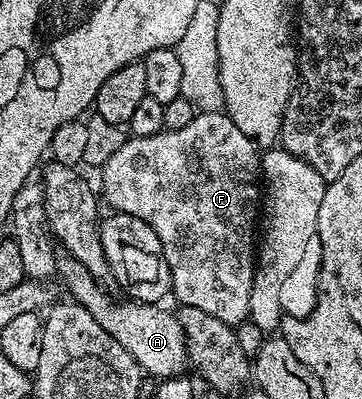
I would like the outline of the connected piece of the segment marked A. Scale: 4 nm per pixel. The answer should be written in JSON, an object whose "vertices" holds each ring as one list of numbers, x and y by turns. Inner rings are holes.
{"vertices":[[65,254,57,261,57,276,59,280,65,283,69,290,72,303,83,306,83,310,87,310,87,314,91,314,91,318,95,318,95,322,99,322,99,326,103,326,103,330,107,330,107,334,111,334,115,338,115,342,119,342,119,346,123,346,123,350,127,350,127,354,131,354,131,358,135,358,135,362,140,366,142,373,149,372,156,378,177,378,182,375,181,372,187,368,189,364,189,354,185,345,185,331,179,326,176,315,172,311,164,312,161,306,157,304,143,304,135,300,126,299,125,304,116,304,107,293,104,292,102,285,87,270,87,266,83,266,83,262,79,262,75,257]]}

